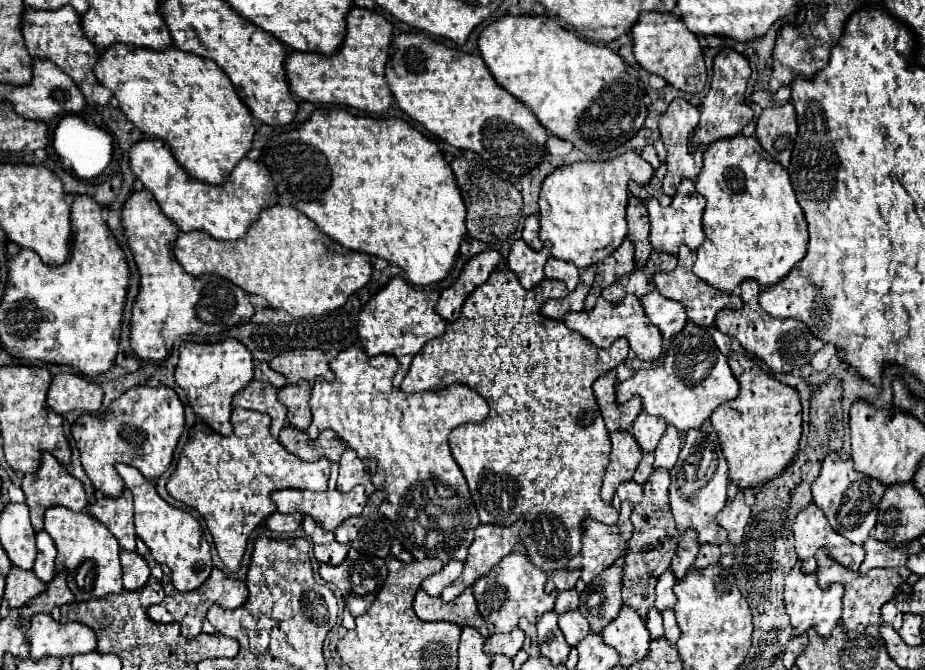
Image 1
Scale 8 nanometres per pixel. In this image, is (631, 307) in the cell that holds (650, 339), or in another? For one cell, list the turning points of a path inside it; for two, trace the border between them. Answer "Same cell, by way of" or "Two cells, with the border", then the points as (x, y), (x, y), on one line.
Same cell, by way of (637, 323)

